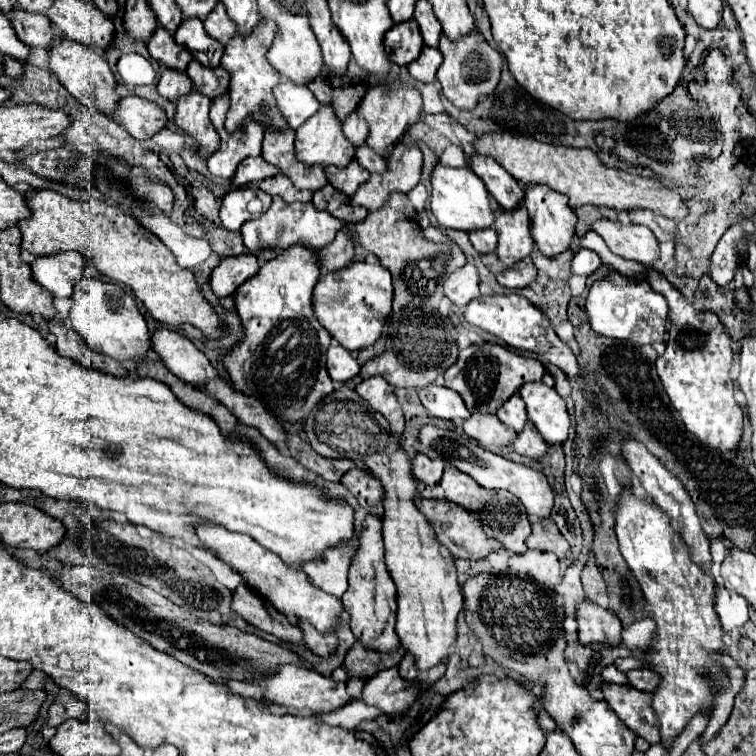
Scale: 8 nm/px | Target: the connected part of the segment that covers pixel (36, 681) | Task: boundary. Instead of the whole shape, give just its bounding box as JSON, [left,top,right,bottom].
[22,670,44,690]

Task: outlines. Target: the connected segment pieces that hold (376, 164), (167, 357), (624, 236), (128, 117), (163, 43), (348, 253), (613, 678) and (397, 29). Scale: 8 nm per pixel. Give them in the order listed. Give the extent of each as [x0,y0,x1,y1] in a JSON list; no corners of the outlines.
[[356,142,386,174],[152,328,216,386],[590,218,660,266],[116,96,168,140],[148,26,192,70],[320,224,354,272],[602,664,628,684],[384,20,424,66]]

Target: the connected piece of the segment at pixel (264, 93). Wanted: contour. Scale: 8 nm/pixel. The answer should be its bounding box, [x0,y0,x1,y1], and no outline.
[222,18,286,132]

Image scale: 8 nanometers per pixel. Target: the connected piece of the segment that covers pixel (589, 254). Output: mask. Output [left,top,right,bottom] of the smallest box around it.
[572,250,602,276]

